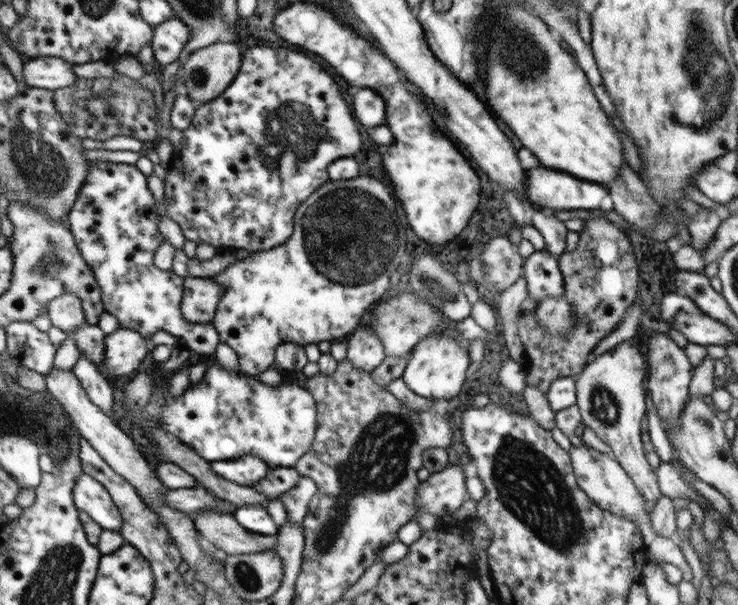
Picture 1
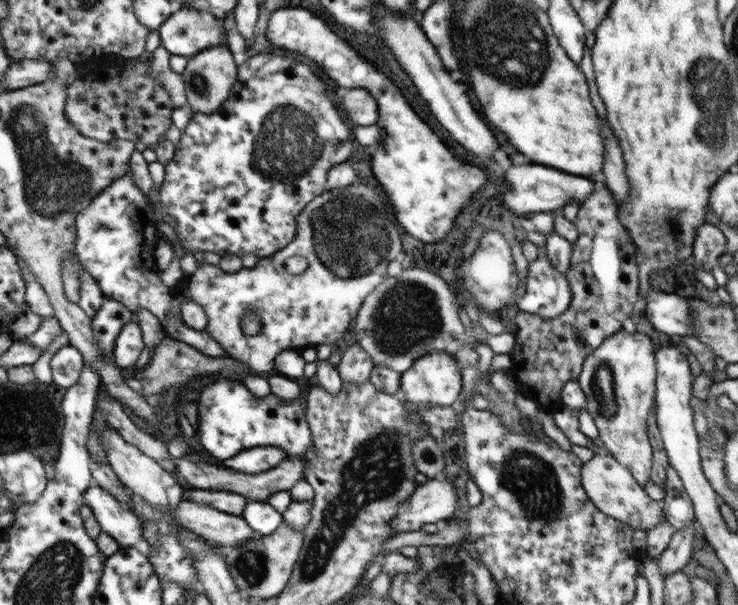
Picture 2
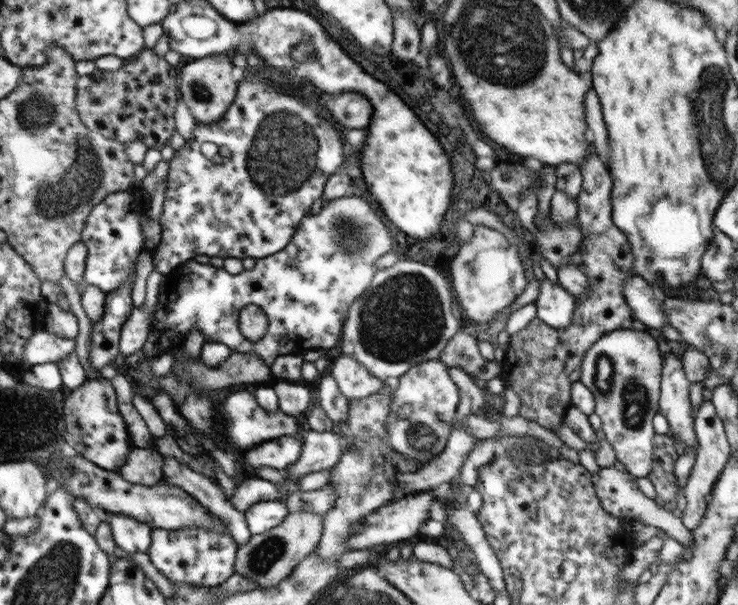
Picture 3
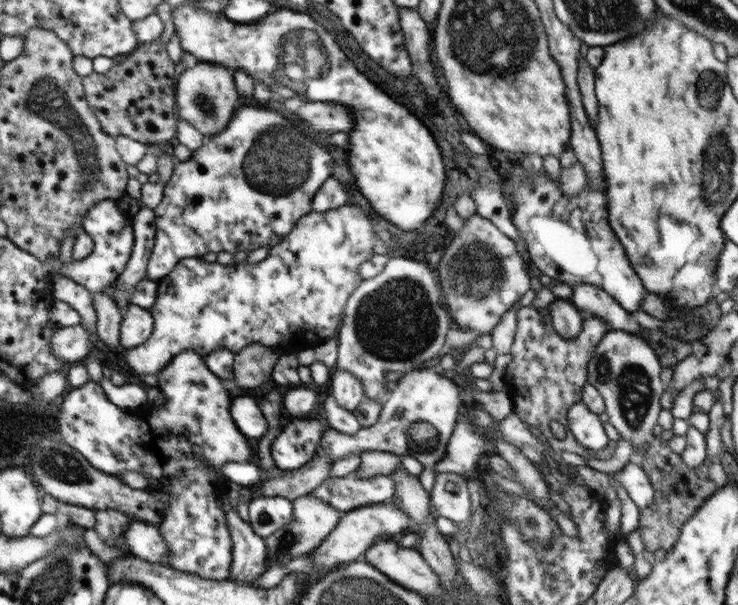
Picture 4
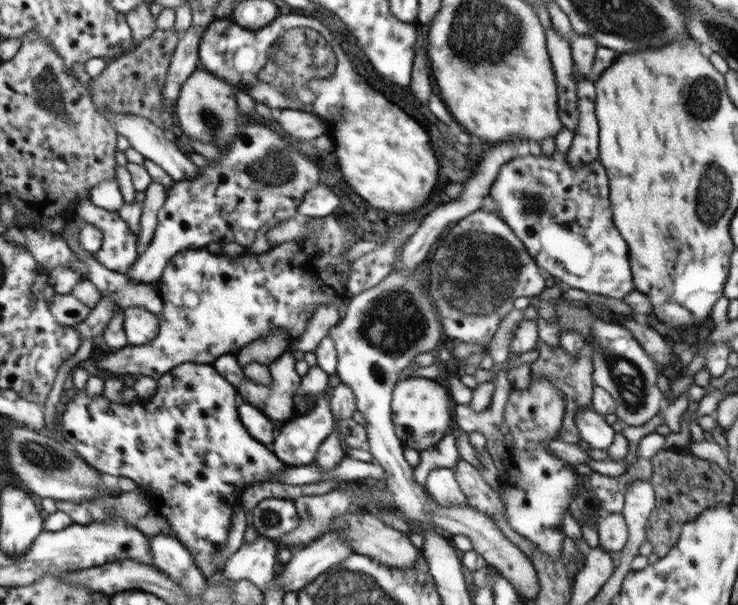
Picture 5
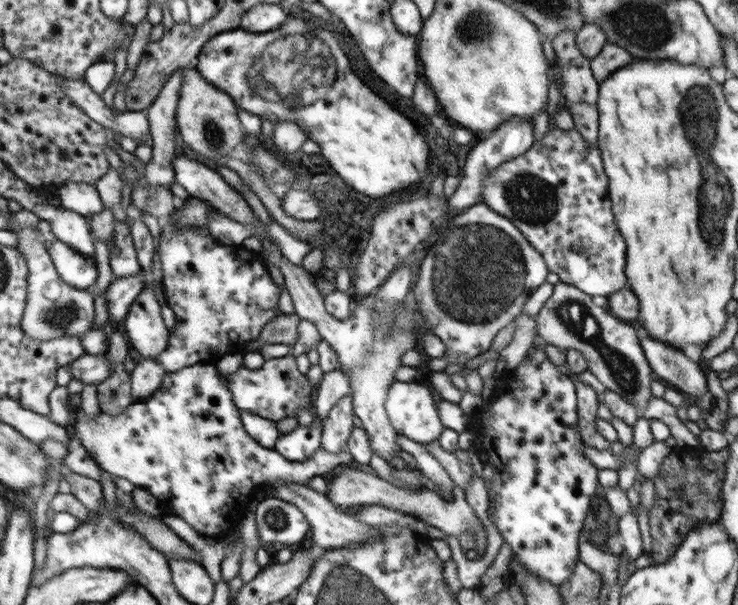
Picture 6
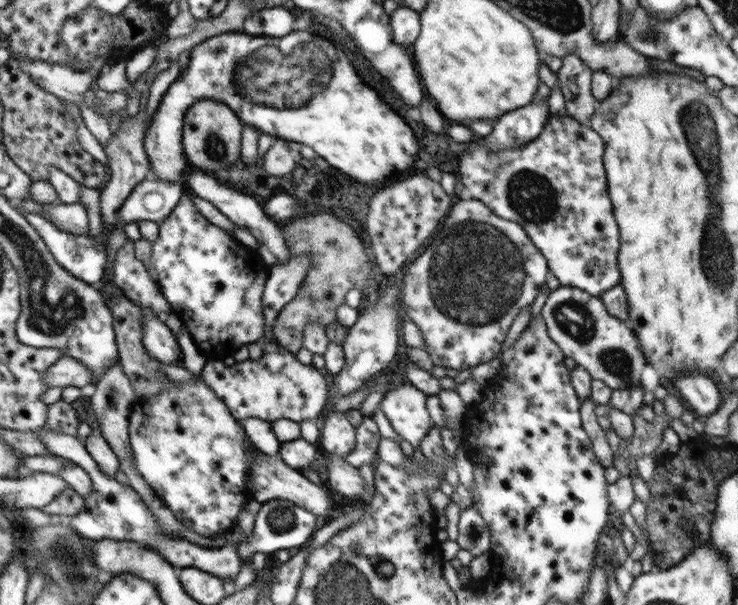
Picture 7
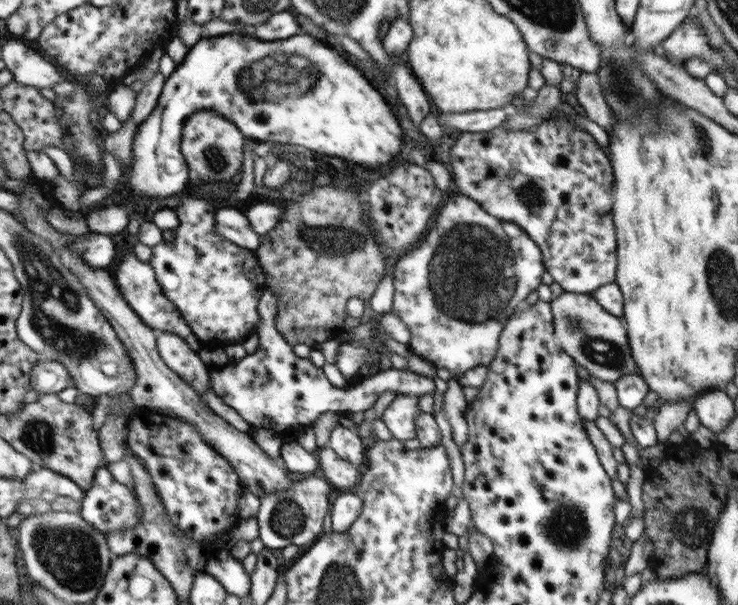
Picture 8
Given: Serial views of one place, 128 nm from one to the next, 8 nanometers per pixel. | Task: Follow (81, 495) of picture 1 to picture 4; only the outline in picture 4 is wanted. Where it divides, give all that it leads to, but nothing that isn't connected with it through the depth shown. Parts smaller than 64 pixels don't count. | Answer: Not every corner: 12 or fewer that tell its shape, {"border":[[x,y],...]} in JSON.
{"border":[[134,520],[122,535],[130,555],[163,565],[171,559],[157,525]]}

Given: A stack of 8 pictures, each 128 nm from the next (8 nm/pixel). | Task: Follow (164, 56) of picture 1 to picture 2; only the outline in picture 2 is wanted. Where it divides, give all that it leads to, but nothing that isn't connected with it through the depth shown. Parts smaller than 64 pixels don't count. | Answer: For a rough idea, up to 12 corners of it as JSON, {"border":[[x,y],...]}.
{"border":[[177,5],[161,45],[185,56],[226,44],[226,28],[204,9]]}

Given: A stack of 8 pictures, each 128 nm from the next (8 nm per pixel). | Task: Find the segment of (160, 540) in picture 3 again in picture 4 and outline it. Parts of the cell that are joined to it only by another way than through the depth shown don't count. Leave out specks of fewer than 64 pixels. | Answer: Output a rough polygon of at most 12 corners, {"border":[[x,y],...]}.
{"border":[[195,350],[162,369],[164,404],[61,405],[60,440],[168,494],[166,565],[230,580],[218,504],[256,452]]}

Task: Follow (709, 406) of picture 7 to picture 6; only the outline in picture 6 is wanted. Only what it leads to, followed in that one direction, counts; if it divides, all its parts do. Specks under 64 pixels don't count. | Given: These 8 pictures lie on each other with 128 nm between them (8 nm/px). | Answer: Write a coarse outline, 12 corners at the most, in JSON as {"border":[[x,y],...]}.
{"border":[[639,332],[656,378],[706,395],[706,376],[683,351]]}

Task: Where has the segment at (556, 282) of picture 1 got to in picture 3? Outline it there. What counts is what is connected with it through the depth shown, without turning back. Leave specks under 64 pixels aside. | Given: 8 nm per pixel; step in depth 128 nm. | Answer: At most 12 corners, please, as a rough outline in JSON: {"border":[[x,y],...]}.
{"border":[[538,275],[536,314],[552,328],[568,328],[575,298]]}

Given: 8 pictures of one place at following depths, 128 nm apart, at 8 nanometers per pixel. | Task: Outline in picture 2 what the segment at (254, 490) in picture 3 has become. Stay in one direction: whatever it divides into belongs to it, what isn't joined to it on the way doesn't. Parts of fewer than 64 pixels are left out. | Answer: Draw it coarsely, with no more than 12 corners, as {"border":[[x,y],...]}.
{"border":[[186,490],[184,500],[242,517],[248,500],[228,491]]}

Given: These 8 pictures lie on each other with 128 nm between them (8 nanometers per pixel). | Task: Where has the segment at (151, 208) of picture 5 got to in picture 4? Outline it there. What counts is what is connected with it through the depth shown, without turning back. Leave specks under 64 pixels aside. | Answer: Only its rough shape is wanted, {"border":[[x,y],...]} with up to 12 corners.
{"border":[[150,207],[132,216],[135,244],[112,298],[124,314],[131,288],[147,276],[155,245],[156,215]]}

